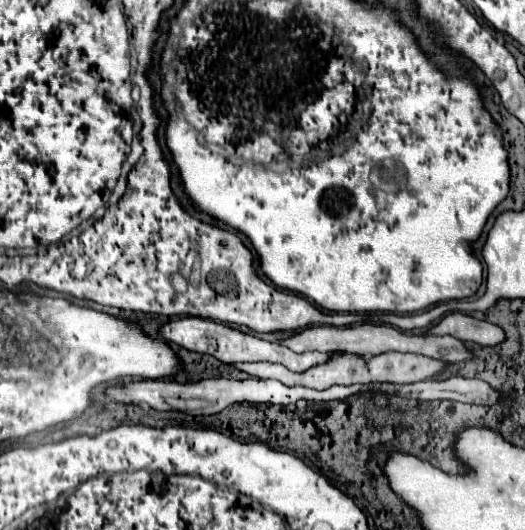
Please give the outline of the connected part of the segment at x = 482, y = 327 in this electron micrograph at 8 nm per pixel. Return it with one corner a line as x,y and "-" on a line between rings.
460,312
448,314
436,326
432,326
426,334
434,334
434,336
448,334
462,342
474,342
480,346
494,346
504,340
504,332
500,326
476,320
476,318
460,314

